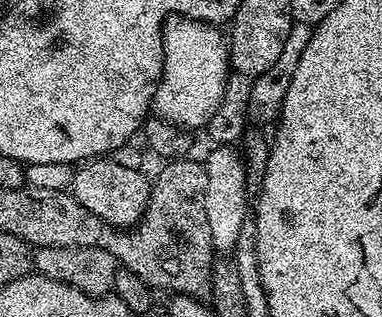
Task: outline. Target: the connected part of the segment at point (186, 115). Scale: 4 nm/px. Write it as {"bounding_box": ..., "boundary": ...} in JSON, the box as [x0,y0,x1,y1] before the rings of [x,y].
{"bounding_box":[152,16,231,130],"boundary":[[[169,16],[163,24],[163,68],[152,109],[163,120],[188,130],[202,129],[218,107],[231,73],[230,49],[218,27],[184,16]]]}

